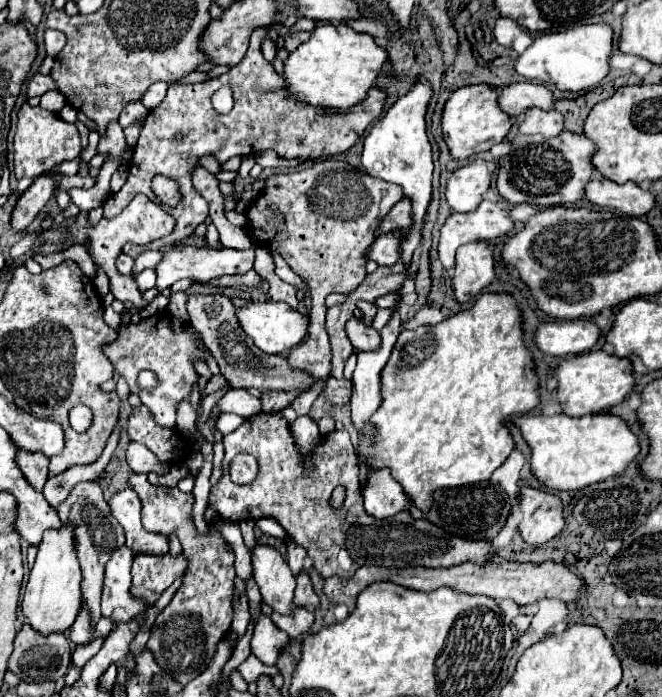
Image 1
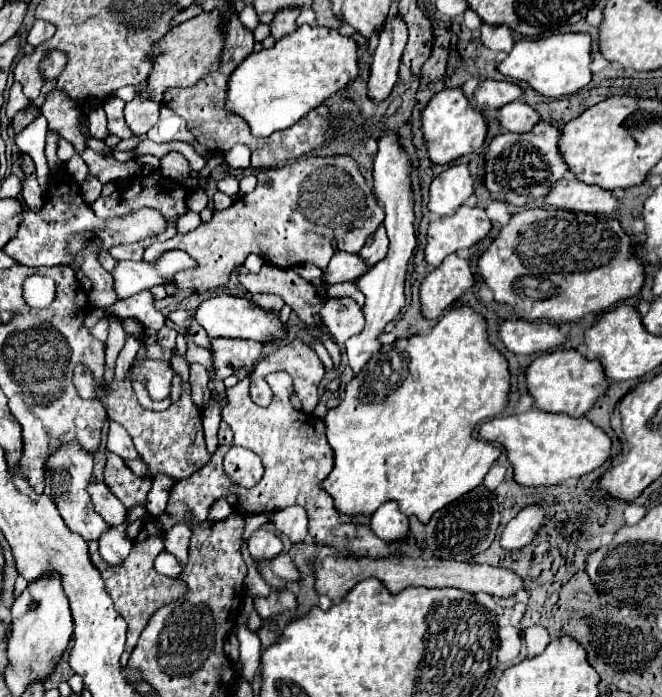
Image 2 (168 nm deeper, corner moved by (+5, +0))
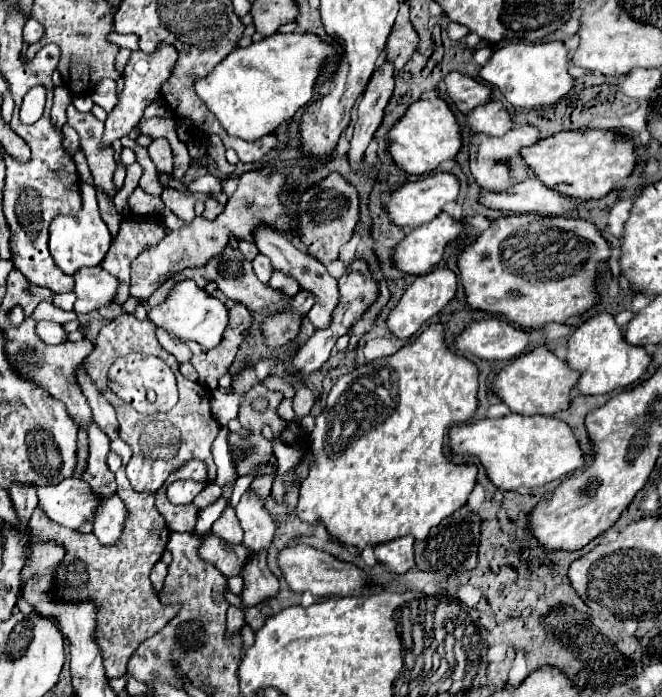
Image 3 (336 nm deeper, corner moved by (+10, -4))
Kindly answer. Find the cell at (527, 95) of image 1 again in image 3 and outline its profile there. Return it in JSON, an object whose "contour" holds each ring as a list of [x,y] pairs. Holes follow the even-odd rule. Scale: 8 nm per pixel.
{"contour":[[[451,71],[443,77],[443,81],[447,87],[447,95],[461,113],[469,113],[469,109],[475,109],[477,105],[489,101],[489,87],[477,83],[475,79],[463,73]]]}

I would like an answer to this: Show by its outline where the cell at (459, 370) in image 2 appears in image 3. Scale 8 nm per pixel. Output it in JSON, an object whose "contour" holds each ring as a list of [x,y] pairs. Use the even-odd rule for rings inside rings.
{"contour":[[[429,325],[411,345],[401,347],[395,355],[391,357],[383,357],[377,361],[371,361],[367,365],[363,365],[361,369],[355,369],[347,375],[343,375],[333,389],[329,391],[327,399],[325,399],[325,407],[323,411],[315,417],[317,425],[313,429],[313,433],[309,435],[309,451],[313,455],[313,463],[309,465],[309,475],[303,479],[301,483],[301,491],[299,491],[299,503],[295,507],[295,513],[301,521],[317,525],[319,521],[323,523],[323,527],[327,529],[327,533],[341,545],[349,547],[349,549],[357,549],[363,551],[367,545],[381,545],[381,543],[389,543],[397,537],[403,535],[413,535],[415,539],[425,539],[429,535],[429,531],[433,527],[437,527],[443,519],[447,519],[449,515],[453,515],[459,507],[465,505],[469,493],[475,487],[475,477],[477,477],[477,467],[473,465],[453,465],[449,463],[449,459],[443,453],[443,431],[447,431],[451,425],[459,425],[465,423],[473,417],[475,409],[477,409],[477,377],[479,371],[477,367],[467,361],[465,357],[453,355],[445,345],[443,345],[443,325]],[[357,423],[373,423],[373,427],[363,433],[361,437],[357,437]]]}

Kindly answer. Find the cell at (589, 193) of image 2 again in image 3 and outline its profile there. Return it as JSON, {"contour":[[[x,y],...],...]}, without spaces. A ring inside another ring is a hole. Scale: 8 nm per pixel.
{"contour":[[[537,179],[521,181],[505,191],[481,189],[479,203],[489,209],[501,209],[509,213],[539,213],[539,215],[565,215],[577,201],[545,189]]]}

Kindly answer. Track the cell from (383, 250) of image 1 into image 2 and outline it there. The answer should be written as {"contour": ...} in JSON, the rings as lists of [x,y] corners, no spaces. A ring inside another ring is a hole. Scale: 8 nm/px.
{"contour":[[[338,251],[330,259],[330,265],[324,271],[324,281],[326,283],[344,283],[360,277],[362,273],[368,271],[366,261],[358,253],[346,253]]]}

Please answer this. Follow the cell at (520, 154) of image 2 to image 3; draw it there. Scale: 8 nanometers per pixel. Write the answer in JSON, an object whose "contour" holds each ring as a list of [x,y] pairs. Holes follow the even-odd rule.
{"contour":[[[533,125],[513,127],[501,137],[487,137],[487,135],[475,135],[469,143],[469,167],[479,187],[501,191],[509,185],[515,185],[515,181],[531,179],[533,173],[529,173],[527,165],[519,157],[521,147],[529,147],[539,141],[539,129]]]}

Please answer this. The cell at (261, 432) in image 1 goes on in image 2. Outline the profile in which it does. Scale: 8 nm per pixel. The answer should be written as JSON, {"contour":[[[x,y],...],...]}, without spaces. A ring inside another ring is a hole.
{"contour":[[[274,373],[266,377],[268,385],[274,391],[274,399],[268,407],[258,407],[252,403],[248,385],[250,379],[246,377],[234,387],[226,389],[228,395],[228,405],[222,409],[222,419],[230,425],[234,433],[234,445],[252,449],[264,465],[264,477],[262,481],[252,487],[244,489],[232,483],[222,469],[222,457],[226,455],[228,447],[218,445],[216,453],[212,455],[210,463],[192,473],[188,479],[176,481],[172,491],[170,491],[170,501],[168,505],[174,505],[174,513],[178,513],[180,505],[188,505],[188,509],[194,513],[196,521],[204,521],[208,509],[214,505],[218,499],[226,499],[232,509],[236,509],[242,515],[250,513],[272,513],[272,511],[282,511],[292,505],[300,505],[308,513],[308,535],[316,545],[326,545],[332,547],[334,551],[350,551],[352,557],[392,557],[398,553],[402,555],[402,547],[408,543],[414,543],[412,537],[406,541],[380,541],[378,535],[372,533],[368,525],[356,523],[350,515],[338,513],[334,507],[332,495],[324,491],[320,485],[326,475],[334,469],[334,451],[328,443],[326,437],[326,425],[318,417],[306,415],[302,411],[296,411],[290,403],[294,395],[292,387],[292,377],[288,373]]]}

